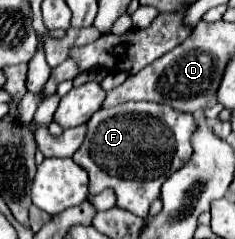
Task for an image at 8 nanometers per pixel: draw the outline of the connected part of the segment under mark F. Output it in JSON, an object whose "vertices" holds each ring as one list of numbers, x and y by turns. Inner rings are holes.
{"vertices":[[121,103,111,109,101,109,89,119,89,131,85,143,73,155,75,163,89,173,89,193,97,195,105,187,113,187,117,193,117,205,147,217,149,207,159,199,159,187,171,175,171,165,183,165,183,159,191,159,191,137,197,131,193,115,171,109,161,103],[137,153,145,153,147,161,139,161]]}

